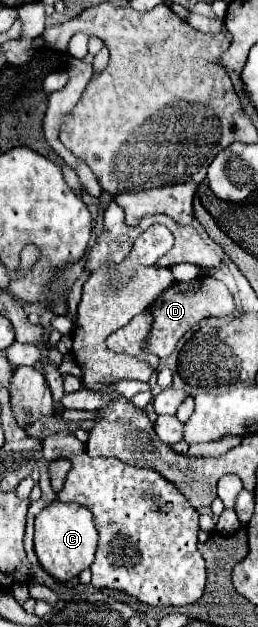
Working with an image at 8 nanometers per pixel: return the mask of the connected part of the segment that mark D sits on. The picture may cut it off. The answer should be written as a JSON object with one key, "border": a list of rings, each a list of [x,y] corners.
{"border":[[[199,276],[193,282],[175,282],[171,284],[161,296],[155,298],[155,302],[149,306],[149,312],[153,316],[151,334],[147,336],[145,350],[151,354],[157,354],[161,360],[165,360],[181,340],[181,336],[195,324],[199,324],[203,318],[225,318],[237,310],[231,292],[223,282],[219,282],[215,276]]]}

